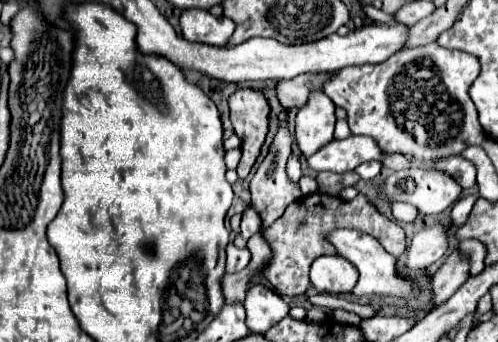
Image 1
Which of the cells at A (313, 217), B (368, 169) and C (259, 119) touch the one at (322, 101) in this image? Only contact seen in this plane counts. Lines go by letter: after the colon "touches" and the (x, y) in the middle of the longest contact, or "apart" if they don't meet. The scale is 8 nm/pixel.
A: apart
B: apart
C: apart

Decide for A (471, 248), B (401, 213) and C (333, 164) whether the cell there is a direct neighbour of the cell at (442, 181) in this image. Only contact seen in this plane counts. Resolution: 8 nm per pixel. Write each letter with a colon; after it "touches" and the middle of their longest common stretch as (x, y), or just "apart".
A: apart
B: touches (407, 203)
C: touches (404, 169)

